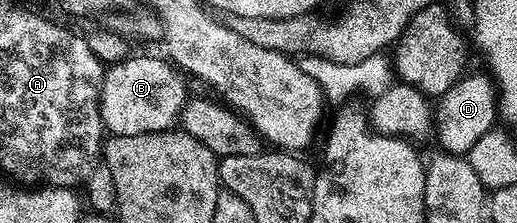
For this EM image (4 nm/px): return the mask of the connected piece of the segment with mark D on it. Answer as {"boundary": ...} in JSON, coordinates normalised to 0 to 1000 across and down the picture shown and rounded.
{"boundary":[[[899,327],[839,457],[839,592],[861,695],[901,700],[961,561],[963,430],[942,327]]]}

